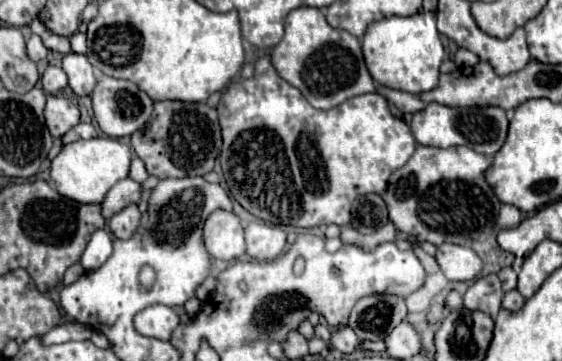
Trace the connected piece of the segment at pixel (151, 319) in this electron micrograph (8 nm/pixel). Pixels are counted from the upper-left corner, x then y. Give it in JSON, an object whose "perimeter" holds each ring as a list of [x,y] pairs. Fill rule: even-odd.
{"perimeter":[[[152,304],[140,310],[134,318],[134,326],[140,334],[160,340],[170,340],[170,334],[178,326],[178,322],[180,322],[178,312],[164,304]]]}

